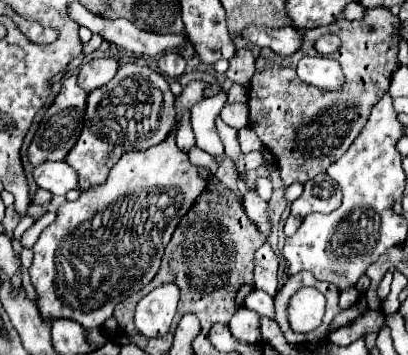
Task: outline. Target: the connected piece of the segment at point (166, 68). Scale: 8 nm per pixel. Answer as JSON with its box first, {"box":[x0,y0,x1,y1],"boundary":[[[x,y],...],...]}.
{"box":[157,53,185,79],"boundary":[[[165,53],[165,55],[161,55],[161,59],[157,63],[165,77],[179,79],[185,73],[185,59],[179,53]]]}

